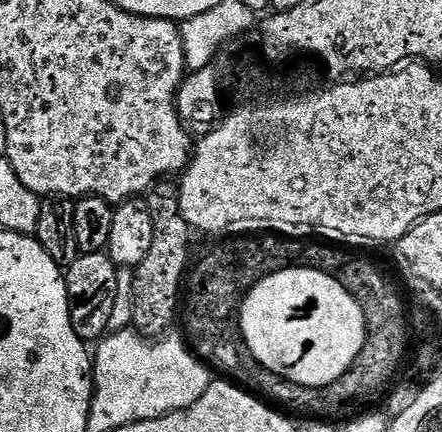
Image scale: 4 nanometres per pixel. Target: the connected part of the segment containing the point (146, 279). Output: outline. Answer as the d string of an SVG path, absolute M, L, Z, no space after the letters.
M174 181L155 183L145 195L149 212L153 212L153 245L145 260L134 267L131 280L133 305L130 317L135 317L134 329L144 336L163 336L168 333L171 321L176 321L181 306L181 291L189 274L191 258L191 237L193 231L181 212L179 187Z

